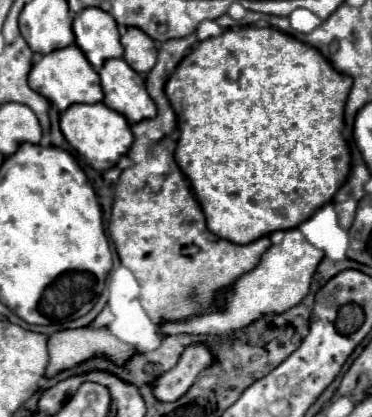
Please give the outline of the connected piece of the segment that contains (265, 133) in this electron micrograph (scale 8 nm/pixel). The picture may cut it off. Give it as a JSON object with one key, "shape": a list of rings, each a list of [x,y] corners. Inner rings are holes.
{"shape":[[[240,27],[236,31],[226,29],[218,37],[210,37],[206,41],[200,41],[190,51],[190,55],[184,57],[182,65],[176,67],[174,75],[166,83],[166,95],[172,103],[172,109],[174,109],[176,119],[178,119],[178,129],[180,129],[180,139],[178,139],[178,147],[176,147],[176,163],[192,183],[192,191],[194,191],[194,195],[196,195],[196,199],[206,215],[206,227],[210,233],[214,233],[226,241],[246,245],[246,243],[252,243],[260,237],[270,235],[272,231],[278,231],[278,229],[286,231],[286,229],[298,227],[302,221],[312,217],[312,213],[316,209],[320,209],[324,203],[332,201],[332,197],[344,185],[348,171],[350,171],[350,153],[348,153],[346,141],[342,137],[344,105],[346,105],[346,97],[350,93],[350,87],[352,87],[352,79],[348,75],[338,73],[318,49],[314,49],[314,47],[294,39],[288,33],[274,29],[274,27],[264,27],[264,29]]]}

